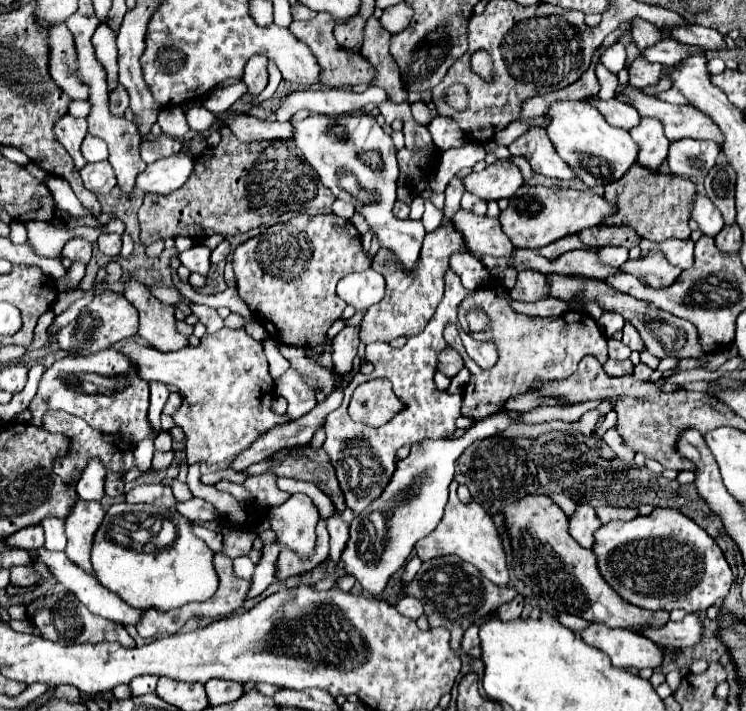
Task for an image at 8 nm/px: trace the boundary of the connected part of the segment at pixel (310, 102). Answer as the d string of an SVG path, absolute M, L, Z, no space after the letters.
M368 87L364 93L354 93L348 89L322 89L322 91L298 89L282 97L275 115L278 121L290 121L290 117L296 111L308 109L310 113L318 113L318 115L340 117L342 113L356 113L368 103L378 105L386 99L388 95L380 87Z

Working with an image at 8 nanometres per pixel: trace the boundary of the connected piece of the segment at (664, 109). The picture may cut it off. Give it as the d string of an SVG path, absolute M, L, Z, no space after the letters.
M624 85L622 95L630 97L630 103L636 107L640 117L658 119L664 127L664 135L670 141L692 137L722 143L722 133L718 131L714 121L692 105L670 105L632 85Z

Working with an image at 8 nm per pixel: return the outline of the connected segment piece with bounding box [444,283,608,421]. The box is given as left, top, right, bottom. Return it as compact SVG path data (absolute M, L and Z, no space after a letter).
M488 285L476 289L472 295L468 295L460 309L468 309L472 305L484 307L488 313L492 313L494 329L492 329L492 341L498 349L498 363L490 369L482 369L474 359L468 357L464 351L462 339L456 326L452 323L444 330L444 339L450 347L454 347L462 359L464 365L470 369L470 381L464 387L464 403L462 403L462 415L470 419L482 419L496 411L504 409L504 401L510 395L526 393L530 385L536 379L550 381L550 379L566 379L572 375L584 355L594 355L600 363L608 359L606 353L606 337L596 325L596 321L588 313L580 311L566 311L562 317L528 317L520 315L512 309L512 297L508 289L502 289L502 285Z

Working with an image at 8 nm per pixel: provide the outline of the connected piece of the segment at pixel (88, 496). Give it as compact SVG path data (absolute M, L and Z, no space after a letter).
M92 457L78 481L78 497L86 501L100 501L104 497L104 465L98 457Z

